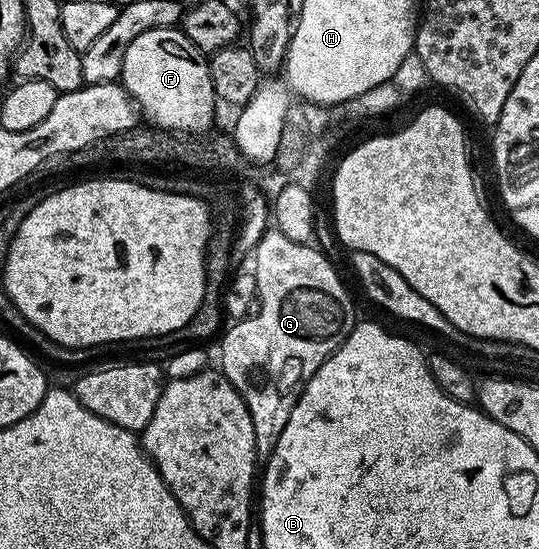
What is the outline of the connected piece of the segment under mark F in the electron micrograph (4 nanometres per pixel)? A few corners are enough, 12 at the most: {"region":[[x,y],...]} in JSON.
{"region":[[178,27],[140,33],[120,82],[147,124],[211,130],[207,56]]}

